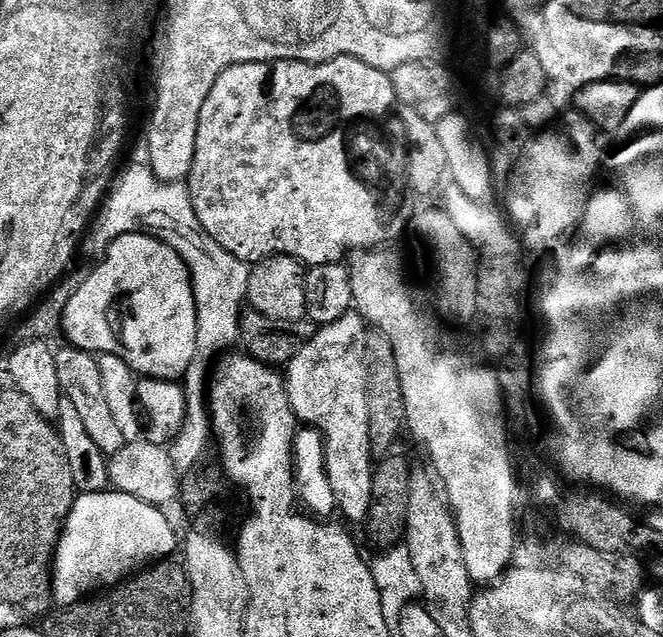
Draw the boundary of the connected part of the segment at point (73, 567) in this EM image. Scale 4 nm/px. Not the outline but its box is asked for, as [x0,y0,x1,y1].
[52,490,177,609]

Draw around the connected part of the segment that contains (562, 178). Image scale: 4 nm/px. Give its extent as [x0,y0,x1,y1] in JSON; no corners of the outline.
[506,110,610,253]

